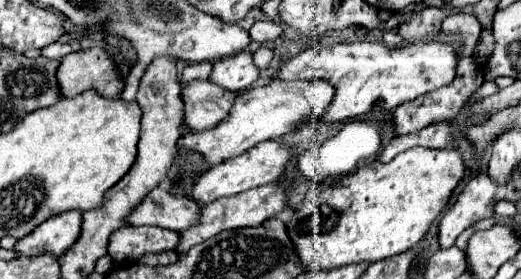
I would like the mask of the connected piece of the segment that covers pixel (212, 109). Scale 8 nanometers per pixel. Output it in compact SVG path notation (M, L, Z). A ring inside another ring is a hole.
M190 81L182 87L186 125L190 129L210 129L228 115L236 93L228 93L210 81Z

